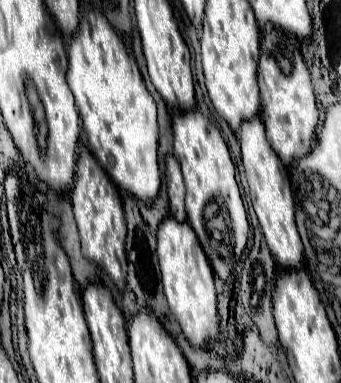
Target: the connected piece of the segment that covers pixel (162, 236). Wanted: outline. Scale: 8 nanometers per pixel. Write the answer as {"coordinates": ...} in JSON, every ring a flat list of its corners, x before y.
{"coordinates":[[166,217,158,227,158,259,162,271,164,293,168,299,168,307,180,323,186,339,194,347,208,347,218,335,218,309,216,309,216,289,214,289,214,271,206,253,192,231,192,227,184,221,176,221,174,217]]}

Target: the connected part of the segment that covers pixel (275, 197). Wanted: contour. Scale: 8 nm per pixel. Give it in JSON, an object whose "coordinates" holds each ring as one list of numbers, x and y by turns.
{"coordinates":[[252,117,242,123,240,127,240,149,242,149,242,163,246,169,246,179,250,187,250,199,252,207,258,215,260,227,264,231,266,243,272,249,272,255,276,257,276,263,284,269,296,267,302,261,302,241,296,229,294,221,294,197,288,181,288,171,280,157,276,157,274,149,268,145,266,129,260,117]]}

